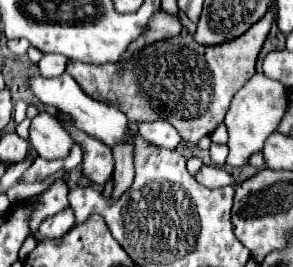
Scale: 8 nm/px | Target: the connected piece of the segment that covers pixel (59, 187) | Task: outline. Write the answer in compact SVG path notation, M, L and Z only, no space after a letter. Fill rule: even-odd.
M55 181L51 189L41 193L41 203L39 209L33 213L33 227L37 227L45 217L57 215L59 211L67 209L69 201L65 197L65 181Z

